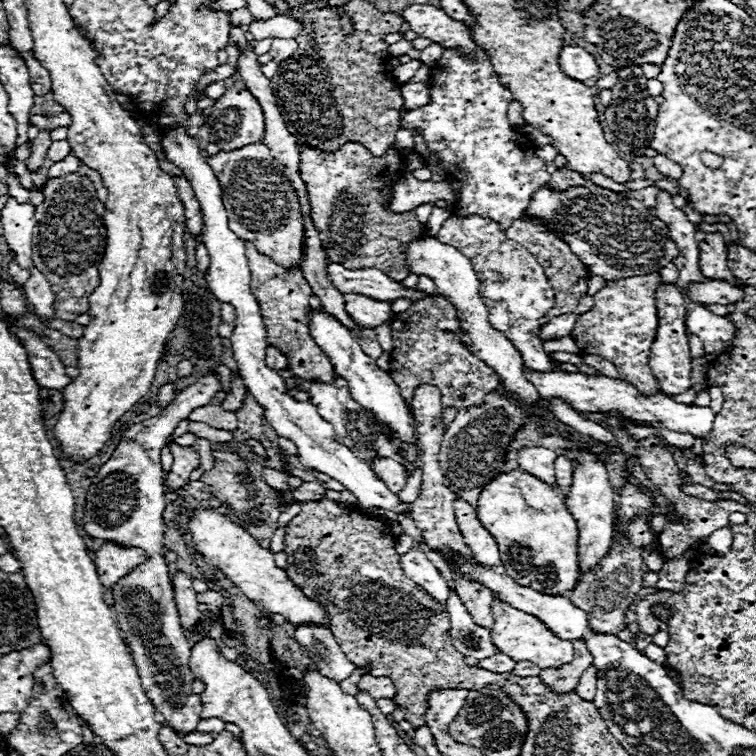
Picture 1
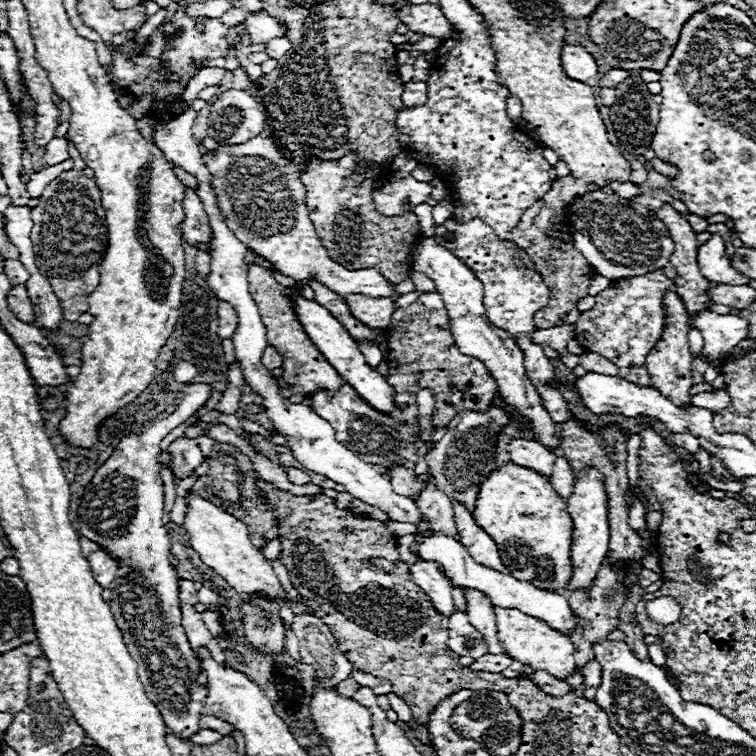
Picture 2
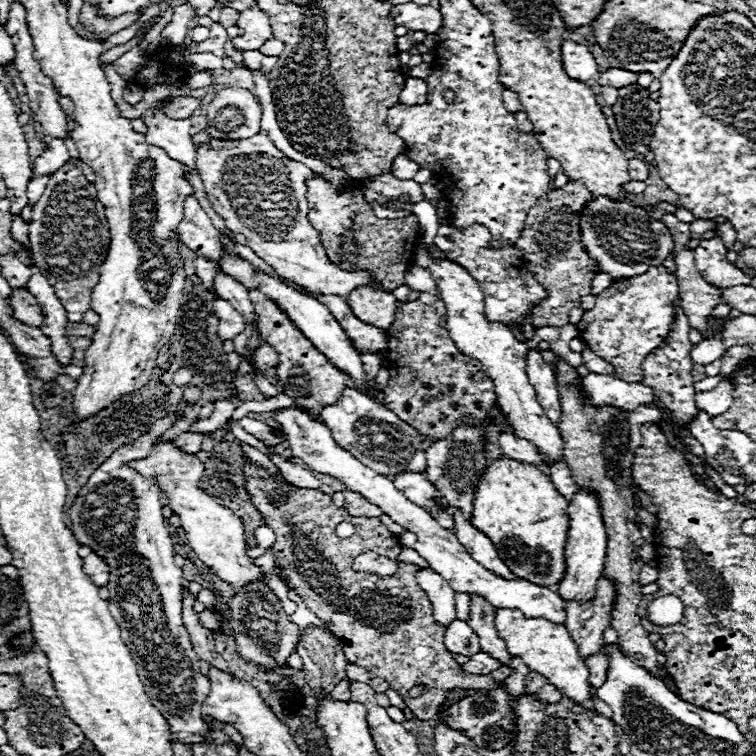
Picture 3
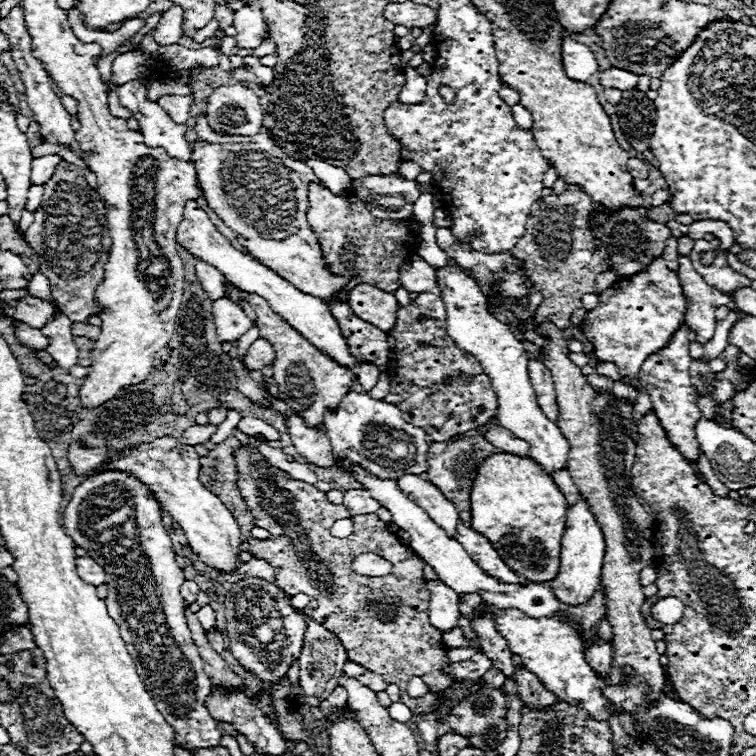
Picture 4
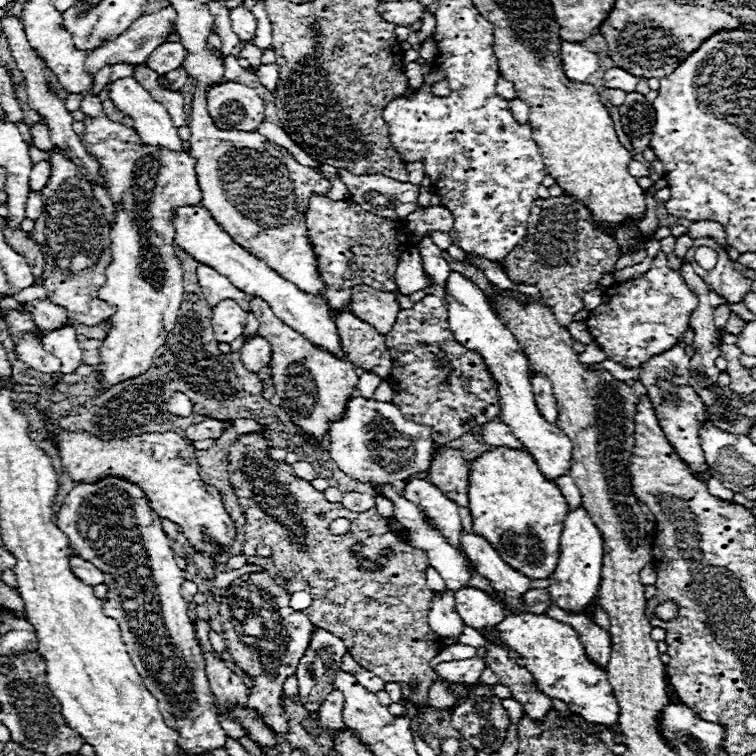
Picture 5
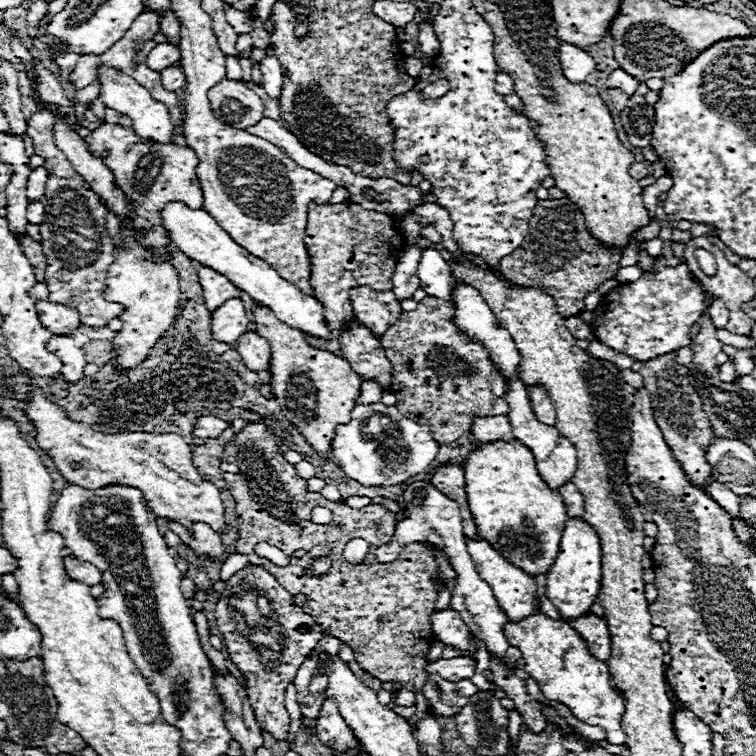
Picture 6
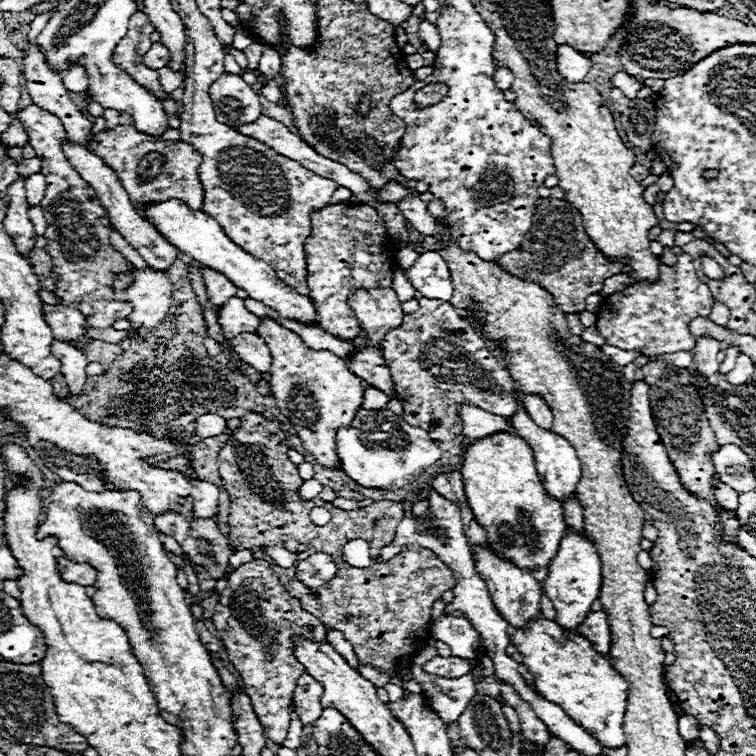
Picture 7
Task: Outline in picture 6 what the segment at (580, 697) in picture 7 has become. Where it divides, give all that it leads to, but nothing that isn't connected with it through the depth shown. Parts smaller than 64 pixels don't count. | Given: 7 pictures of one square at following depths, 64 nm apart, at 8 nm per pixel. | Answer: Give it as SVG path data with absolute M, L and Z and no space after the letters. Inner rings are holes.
M544 614L528 616L520 622L506 622L504 636L510 646L522 652L524 670L538 682L546 700L562 702L574 718L588 726L600 726L606 732L608 744L624 744L622 730L624 696L610 682L608 664L596 660L582 636L562 620L550 620Z

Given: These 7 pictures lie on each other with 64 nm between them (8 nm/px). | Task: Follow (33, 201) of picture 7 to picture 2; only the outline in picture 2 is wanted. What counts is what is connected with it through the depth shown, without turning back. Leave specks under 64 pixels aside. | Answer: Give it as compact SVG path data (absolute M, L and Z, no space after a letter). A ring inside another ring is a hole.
M52 138L46 146L46 152L42 156L44 166L56 166L64 160L68 160L68 142L64 138Z

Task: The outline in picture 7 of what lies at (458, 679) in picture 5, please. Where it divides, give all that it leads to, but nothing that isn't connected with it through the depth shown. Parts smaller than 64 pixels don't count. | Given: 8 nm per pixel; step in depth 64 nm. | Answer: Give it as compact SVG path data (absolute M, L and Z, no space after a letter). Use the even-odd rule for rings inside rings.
M436 656L436 658L428 660L422 668L424 668L424 672L436 674L436 676L442 676L442 678L460 678L472 668L472 662L460 660L460 658L454 658L454 656L450 656L450 658Z

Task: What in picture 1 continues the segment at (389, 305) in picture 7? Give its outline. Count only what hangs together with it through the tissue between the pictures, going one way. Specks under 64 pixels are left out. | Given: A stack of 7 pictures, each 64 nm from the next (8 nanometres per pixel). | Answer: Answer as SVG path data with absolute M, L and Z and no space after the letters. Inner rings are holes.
M344 294L344 300L346 300L346 312L362 328L382 326L394 316L392 304L384 300L372 300L362 294Z

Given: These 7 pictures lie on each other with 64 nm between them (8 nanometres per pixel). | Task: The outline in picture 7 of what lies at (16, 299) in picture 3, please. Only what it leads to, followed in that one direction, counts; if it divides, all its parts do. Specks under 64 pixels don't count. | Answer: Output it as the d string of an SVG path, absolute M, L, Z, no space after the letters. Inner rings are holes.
M44 304L44 318L58 340L80 346L80 340L86 336L86 316L76 308Z

